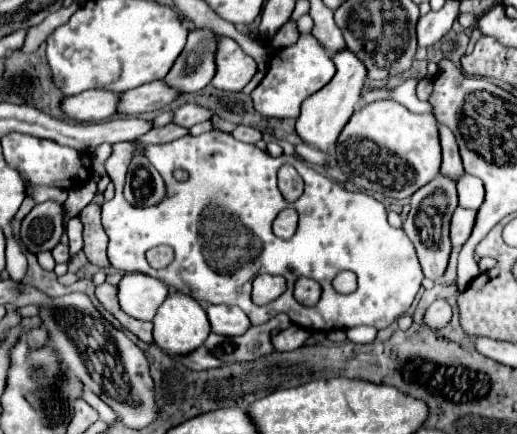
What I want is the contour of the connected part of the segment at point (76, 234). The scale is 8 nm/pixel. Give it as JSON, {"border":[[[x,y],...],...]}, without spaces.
{"border":[[[70,218],[66,224],[66,234],[70,238],[70,254],[76,256],[82,250],[82,222],[78,218]]]}

